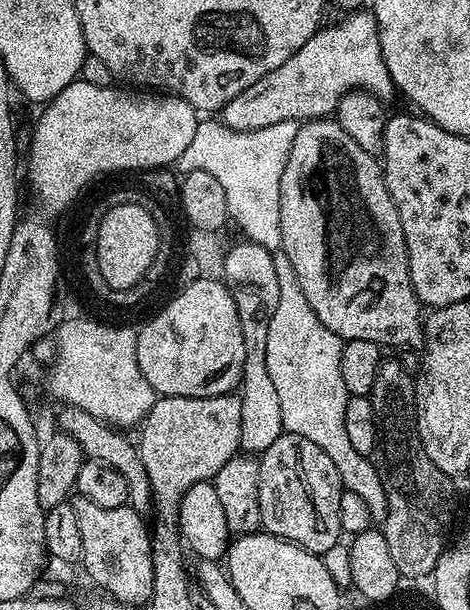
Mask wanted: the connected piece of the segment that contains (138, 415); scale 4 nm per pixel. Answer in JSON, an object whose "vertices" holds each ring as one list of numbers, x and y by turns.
{"vertices":[[69,322,62,335,60,365,47,375,48,386,61,403,77,406,117,428,139,427,156,403,154,388,138,368,138,352,127,330,105,329,92,322]]}

